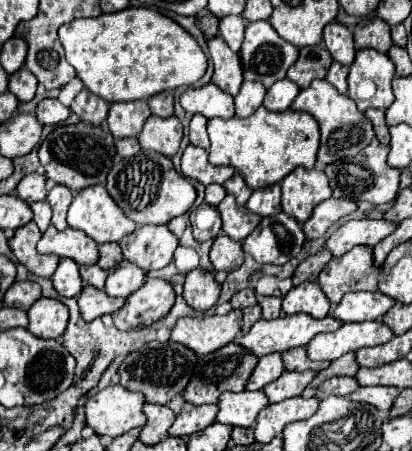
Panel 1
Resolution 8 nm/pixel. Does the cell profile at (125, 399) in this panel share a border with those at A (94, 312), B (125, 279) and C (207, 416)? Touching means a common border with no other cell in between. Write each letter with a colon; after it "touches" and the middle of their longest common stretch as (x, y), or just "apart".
A: apart
B: apart
C: apart

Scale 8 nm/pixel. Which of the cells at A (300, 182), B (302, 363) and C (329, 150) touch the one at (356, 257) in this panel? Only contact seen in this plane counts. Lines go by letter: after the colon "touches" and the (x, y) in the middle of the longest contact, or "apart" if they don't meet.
A: apart
B: apart
C: apart

